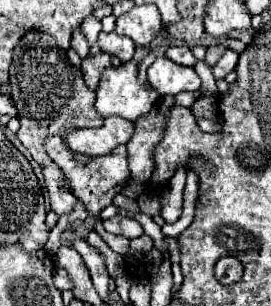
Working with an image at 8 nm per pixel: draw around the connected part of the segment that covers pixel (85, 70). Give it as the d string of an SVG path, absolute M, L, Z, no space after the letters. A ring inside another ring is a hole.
M96 54L96 56L88 56L82 60L82 74L84 74L84 82L88 88L96 90L102 78L102 70L106 70L108 66L112 66L112 58L110 54Z

